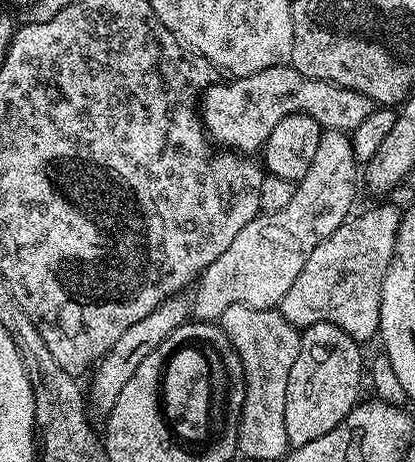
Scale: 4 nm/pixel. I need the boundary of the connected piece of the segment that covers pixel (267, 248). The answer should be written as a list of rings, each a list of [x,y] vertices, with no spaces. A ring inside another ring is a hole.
[[[324,131],[320,134],[318,152],[314,155],[314,163],[310,163],[310,171],[300,181],[295,182],[296,190],[287,207],[273,213],[261,212],[230,242],[230,247],[210,263],[198,278],[196,294],[190,297],[190,313],[197,321],[219,322],[222,311],[231,305],[245,305],[255,309],[275,309],[281,299],[290,291],[294,279],[302,272],[306,259],[310,259],[310,251],[322,243],[334,231],[338,231],[341,223],[348,220],[353,212],[352,204],[356,201],[356,177],[358,181],[358,162],[352,150],[352,138],[346,133]]]

